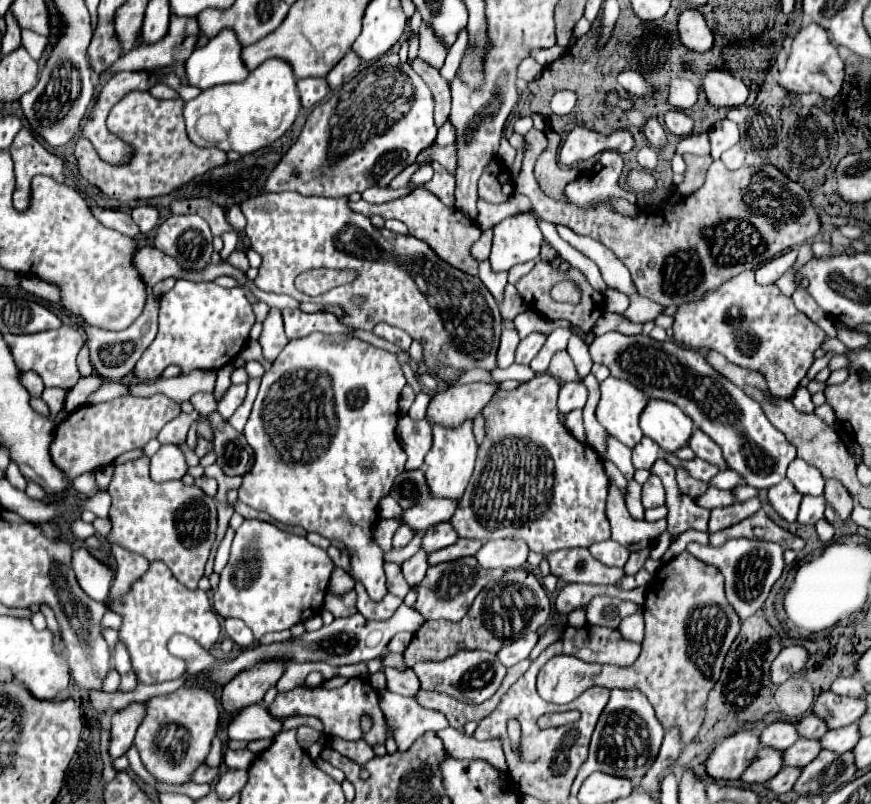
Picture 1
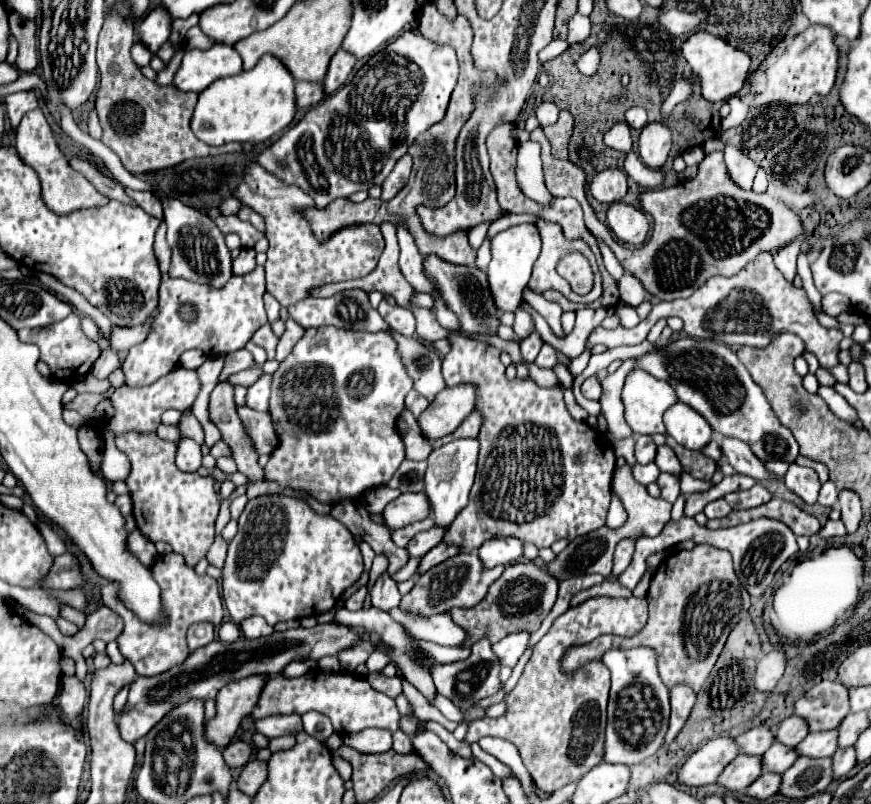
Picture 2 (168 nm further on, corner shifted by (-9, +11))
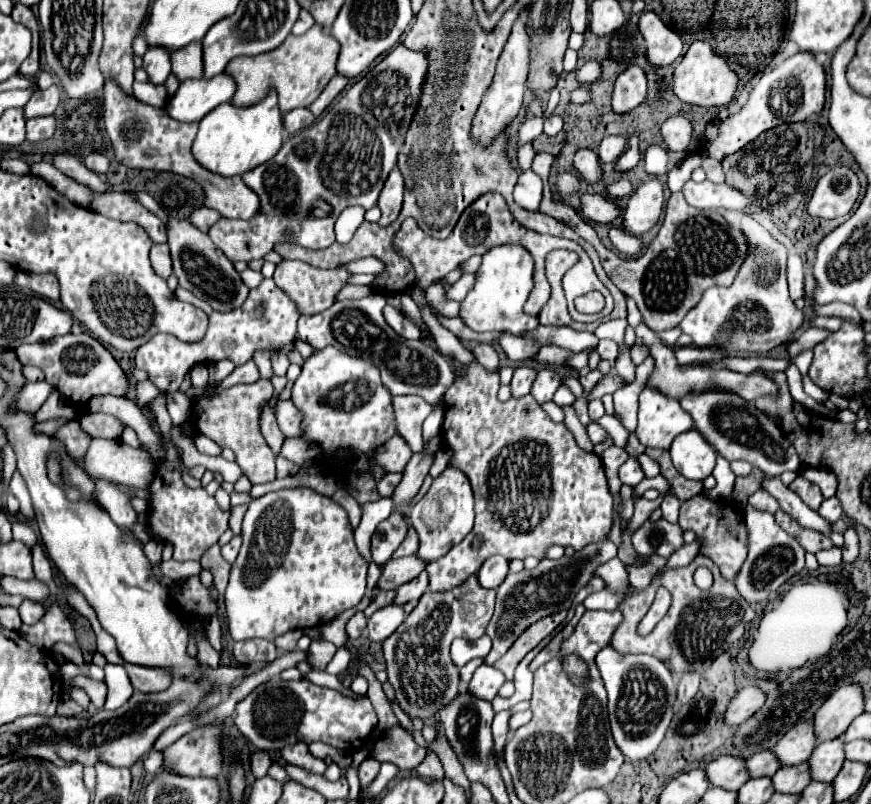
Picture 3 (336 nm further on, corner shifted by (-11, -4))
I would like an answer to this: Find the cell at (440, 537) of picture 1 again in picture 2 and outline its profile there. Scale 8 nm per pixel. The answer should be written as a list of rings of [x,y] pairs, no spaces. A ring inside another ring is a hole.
[[[433,526],[433,528],[417,534],[417,536],[407,544],[407,550],[409,550],[411,558],[425,556],[431,548],[435,548],[439,542],[443,542],[445,530],[447,530],[447,528],[435,528],[435,526]]]

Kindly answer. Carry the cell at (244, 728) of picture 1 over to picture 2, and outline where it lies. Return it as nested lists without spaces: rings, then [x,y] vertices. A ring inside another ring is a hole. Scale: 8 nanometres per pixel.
[[[293,714],[293,716],[269,716],[269,718],[255,720],[253,724],[255,724],[255,730],[267,738],[275,738],[275,736],[283,736],[283,734],[297,734],[299,730],[303,730],[301,716],[297,716],[297,714]]]

